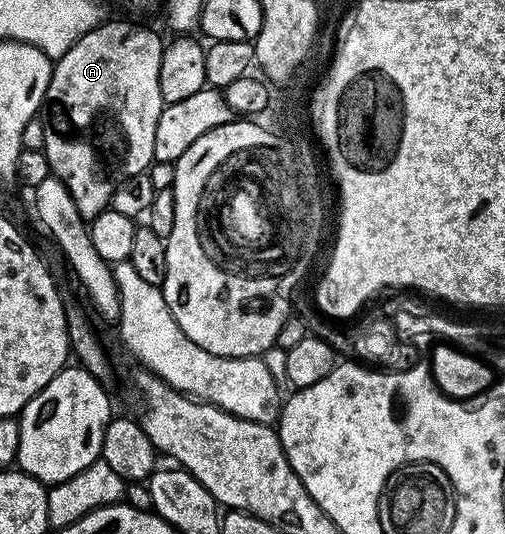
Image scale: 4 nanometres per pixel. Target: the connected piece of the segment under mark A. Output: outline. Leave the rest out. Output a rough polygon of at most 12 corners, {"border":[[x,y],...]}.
{"border":[[102,22],[53,65],[44,153],[86,222],[154,163],[160,40]]}

